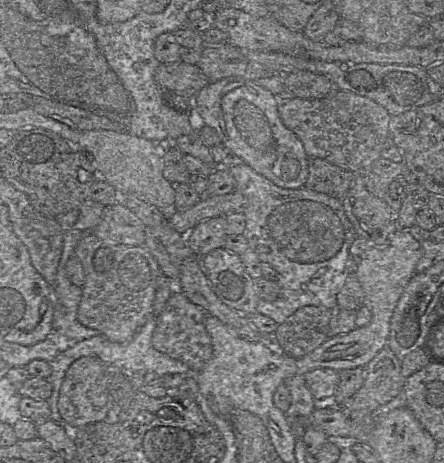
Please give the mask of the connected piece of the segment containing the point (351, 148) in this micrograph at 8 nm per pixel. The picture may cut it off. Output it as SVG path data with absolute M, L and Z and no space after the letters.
M336 90L321 99L293 98L278 100L278 114L282 123L294 132L303 143L308 157L317 157L337 165L355 175L366 176L373 163L381 157L386 139L391 136L392 116L373 100L350 91Z

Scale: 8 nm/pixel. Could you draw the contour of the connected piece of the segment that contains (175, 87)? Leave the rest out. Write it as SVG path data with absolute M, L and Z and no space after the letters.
M181 61L160 64L155 71L155 80L162 89L174 91L191 99L210 83L197 65Z

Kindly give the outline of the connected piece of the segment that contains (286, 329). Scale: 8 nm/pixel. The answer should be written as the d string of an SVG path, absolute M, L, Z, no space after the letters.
M324 306L301 307L283 323L278 324L272 339L281 352L293 358L305 356L329 339L328 326L333 314L334 310Z

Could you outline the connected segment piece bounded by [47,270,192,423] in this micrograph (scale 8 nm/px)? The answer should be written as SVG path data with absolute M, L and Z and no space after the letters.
M161 273L159 276L159 285L157 288L155 301L153 305L152 316L148 321L136 332L133 339L128 343L115 343L108 340L103 335L96 335L91 338L73 342L71 344L64 344L63 349L60 353L49 362L52 368L51 375L47 380L52 385L52 394L47 399L50 406L51 416L50 419L55 422L62 423L62 417L58 409L58 401L60 396L60 390L70 365L81 357L98 357L105 363L113 365L128 374L143 374L146 372L155 372L159 375L165 375L168 373L179 373L182 375L191 375L192 371L190 368L180 360L171 358L170 356L157 351L152 343L153 333L158 324L158 318L162 313L167 300L173 293L174 283Z

